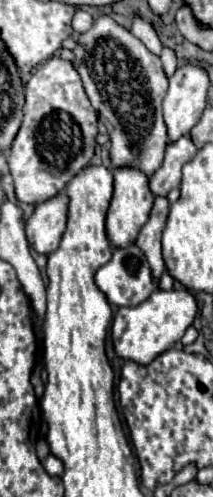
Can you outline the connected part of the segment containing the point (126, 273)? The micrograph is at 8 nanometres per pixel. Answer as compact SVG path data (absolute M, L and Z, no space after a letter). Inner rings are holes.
M136 245L114 249L112 259L96 271L94 281L108 303L118 307L138 305L156 291L148 261Z

